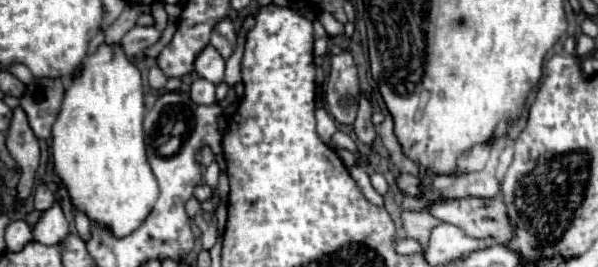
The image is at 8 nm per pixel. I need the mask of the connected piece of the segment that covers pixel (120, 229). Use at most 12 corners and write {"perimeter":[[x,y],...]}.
{"perimeter":[[100,45],[52,127],[74,209],[116,237],[158,199],[142,77]]}

